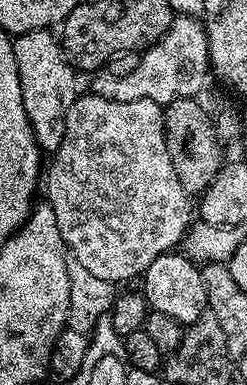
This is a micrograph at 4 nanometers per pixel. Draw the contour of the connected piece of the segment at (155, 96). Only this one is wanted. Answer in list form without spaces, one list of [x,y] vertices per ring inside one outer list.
[[[175,17],[164,37],[141,51],[139,58],[142,59],[119,78],[96,79],[92,93],[104,96],[104,100],[152,100],[165,104],[181,98],[198,98],[206,82],[206,74],[208,78],[211,73],[208,36],[205,26],[197,17]]]

